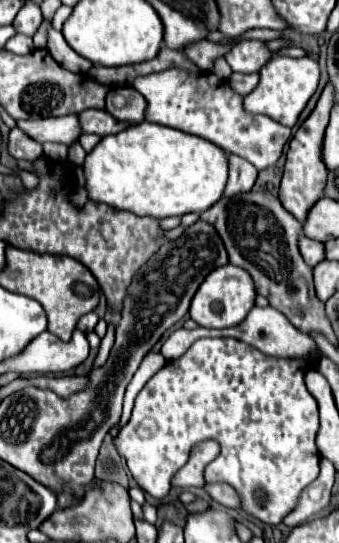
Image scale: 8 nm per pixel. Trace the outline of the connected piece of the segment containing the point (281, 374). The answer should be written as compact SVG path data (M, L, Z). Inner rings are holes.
M198 339L186 355L168 361L138 393L130 421L114 439L116 449L126 459L136 483L152 497L162 499L170 491L172 475L188 463L192 447L214 439L220 443L220 455L206 467L206 483L224 481L232 485L246 513L266 525L280 525L284 517L298 507L304 487L320 473L320 455L315 442L320 427L318 405L306 389L306 369L308 363L298 363L298 359L270 359L238 339ZM256 493L266 495L264 503L256 499Z

